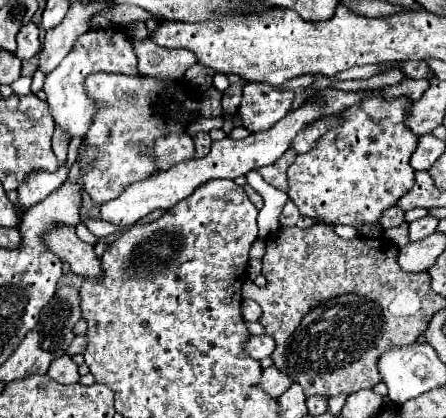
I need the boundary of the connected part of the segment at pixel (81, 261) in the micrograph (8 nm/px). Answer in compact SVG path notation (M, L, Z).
M57 226L57 230L49 230L49 234L45 234L45 242L61 260L69 262L77 276L93 280L101 278L101 260L95 256L93 246L81 242L75 230L69 230L69 226Z

